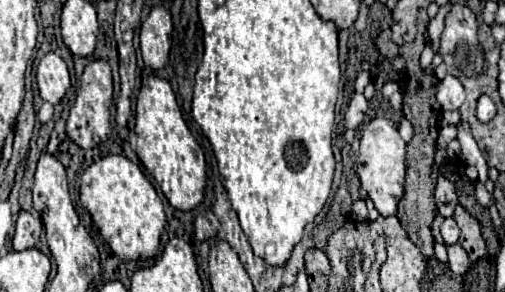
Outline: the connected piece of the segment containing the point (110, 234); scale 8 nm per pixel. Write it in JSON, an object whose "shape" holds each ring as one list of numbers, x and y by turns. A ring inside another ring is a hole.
{"shape":[[106,155,94,161,82,175,80,201,120,259,150,259,158,253,160,235,166,225,164,205,150,179,128,157]]}

